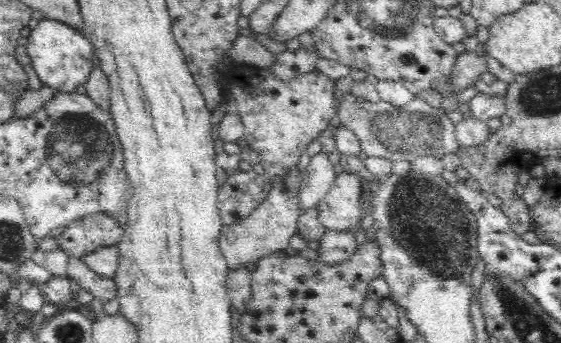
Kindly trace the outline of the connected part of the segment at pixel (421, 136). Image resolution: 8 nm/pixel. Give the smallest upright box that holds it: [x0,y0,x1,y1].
[337,92,463,163]

